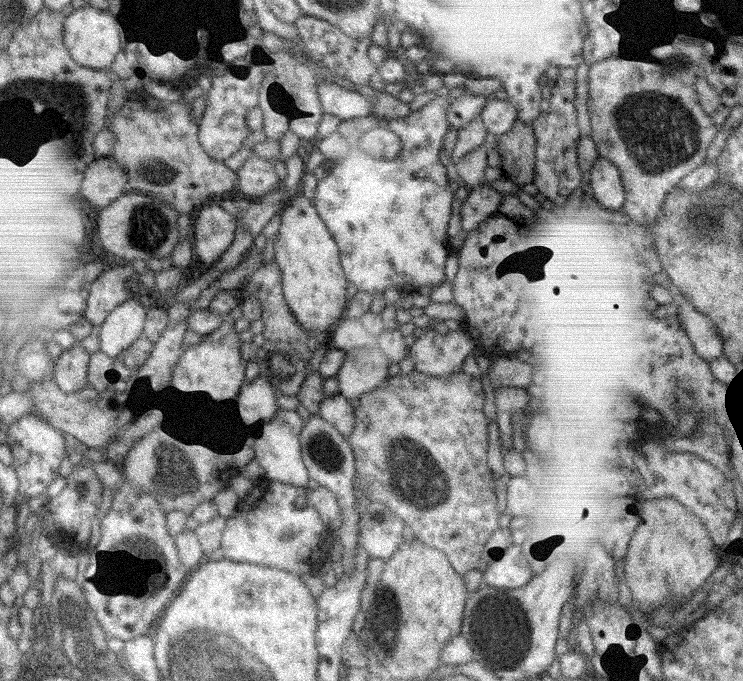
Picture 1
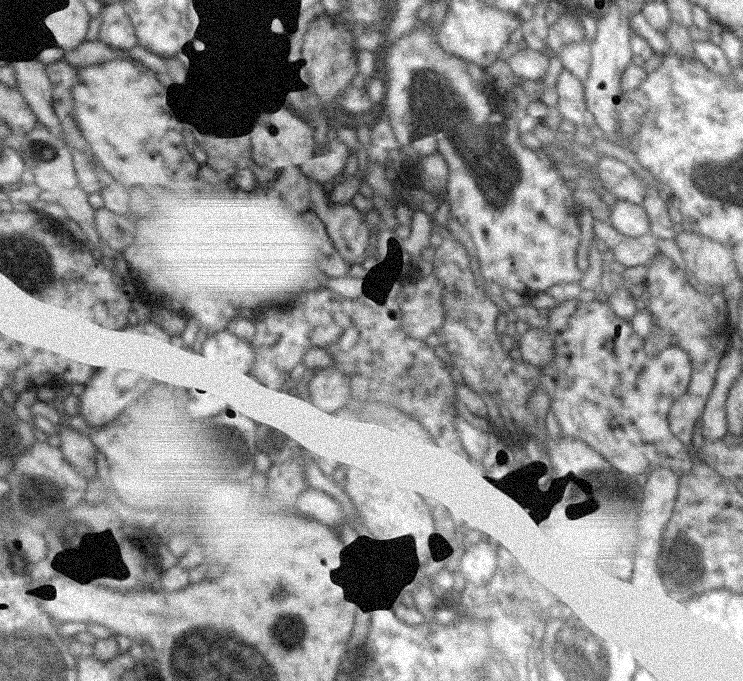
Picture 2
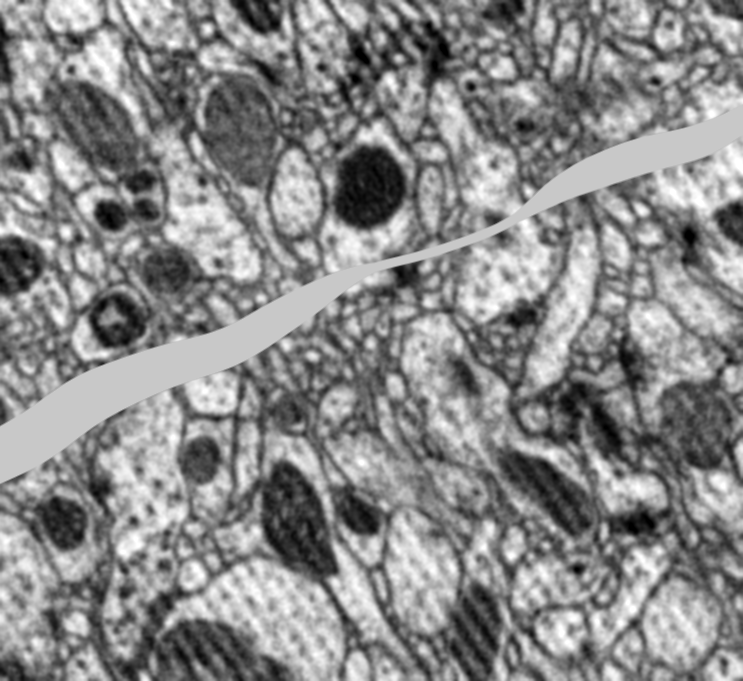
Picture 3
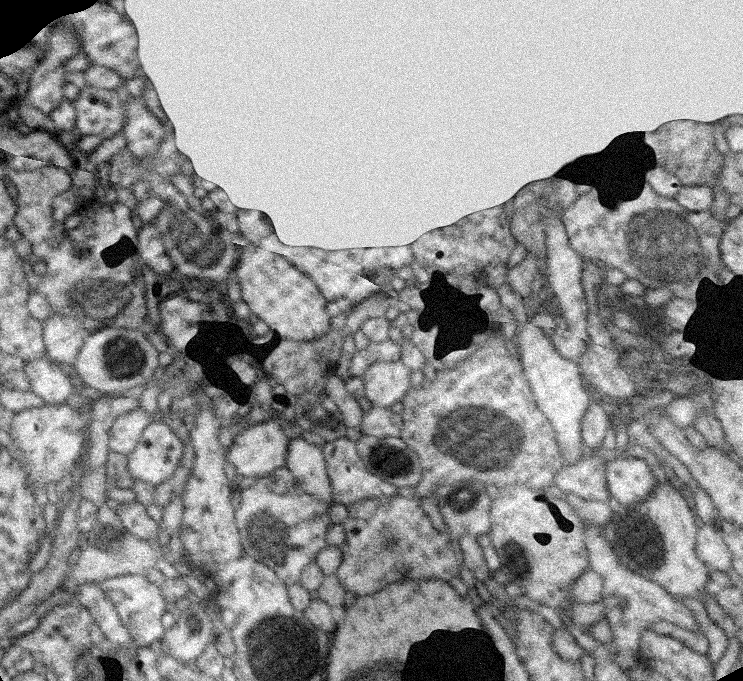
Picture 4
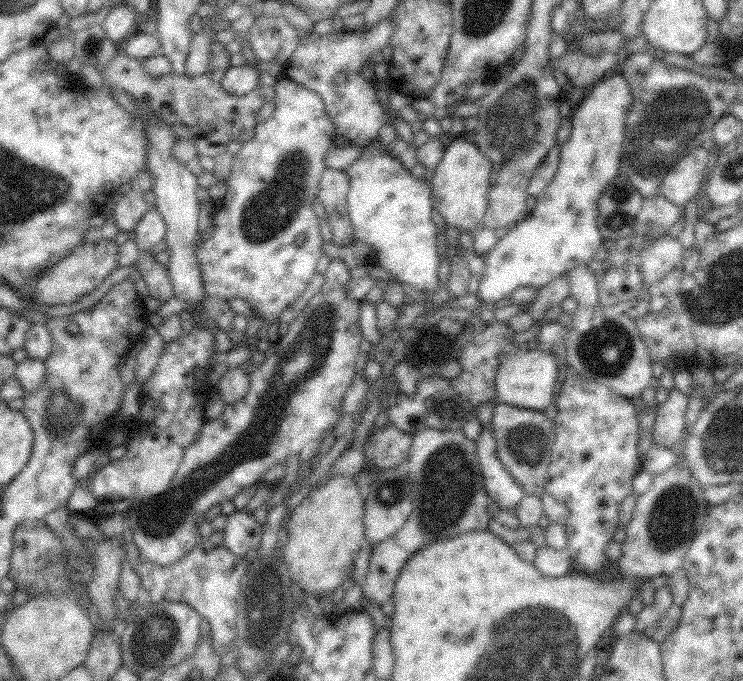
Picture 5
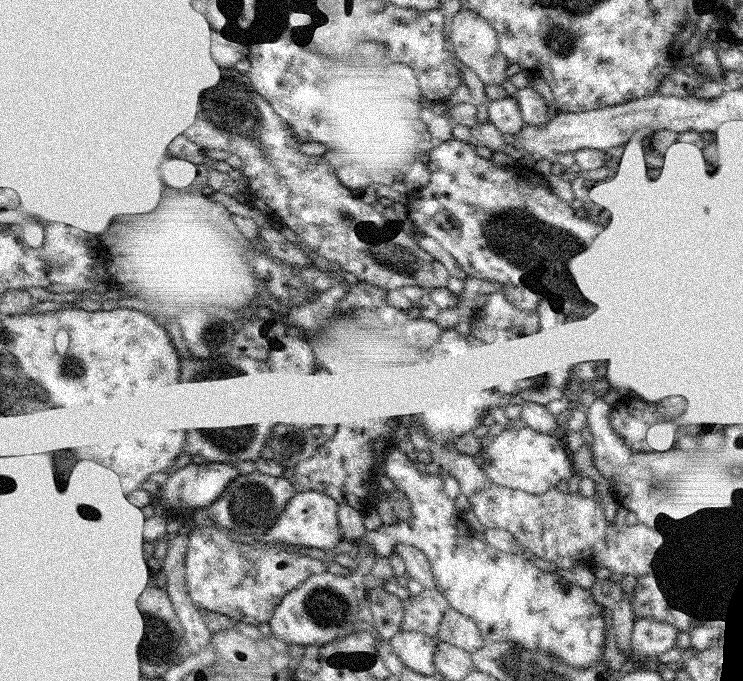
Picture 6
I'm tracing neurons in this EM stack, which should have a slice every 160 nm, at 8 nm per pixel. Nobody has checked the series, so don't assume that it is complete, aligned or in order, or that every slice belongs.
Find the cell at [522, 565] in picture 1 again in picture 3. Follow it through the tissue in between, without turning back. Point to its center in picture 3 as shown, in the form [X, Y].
[562, 632]

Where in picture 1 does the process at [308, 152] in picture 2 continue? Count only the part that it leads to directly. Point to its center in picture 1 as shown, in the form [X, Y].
[314, 288]

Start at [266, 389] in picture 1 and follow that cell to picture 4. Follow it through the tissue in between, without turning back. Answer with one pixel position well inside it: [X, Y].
[306, 461]

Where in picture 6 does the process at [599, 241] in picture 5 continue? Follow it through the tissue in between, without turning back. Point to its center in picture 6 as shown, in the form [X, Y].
[507, 598]

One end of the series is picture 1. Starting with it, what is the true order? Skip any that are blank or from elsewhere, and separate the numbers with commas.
1, 4, 3, 5, 6, 2

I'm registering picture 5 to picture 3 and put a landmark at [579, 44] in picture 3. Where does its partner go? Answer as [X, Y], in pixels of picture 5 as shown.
[172, 52]

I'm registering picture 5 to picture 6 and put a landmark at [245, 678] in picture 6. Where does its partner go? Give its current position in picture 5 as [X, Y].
[694, 422]

